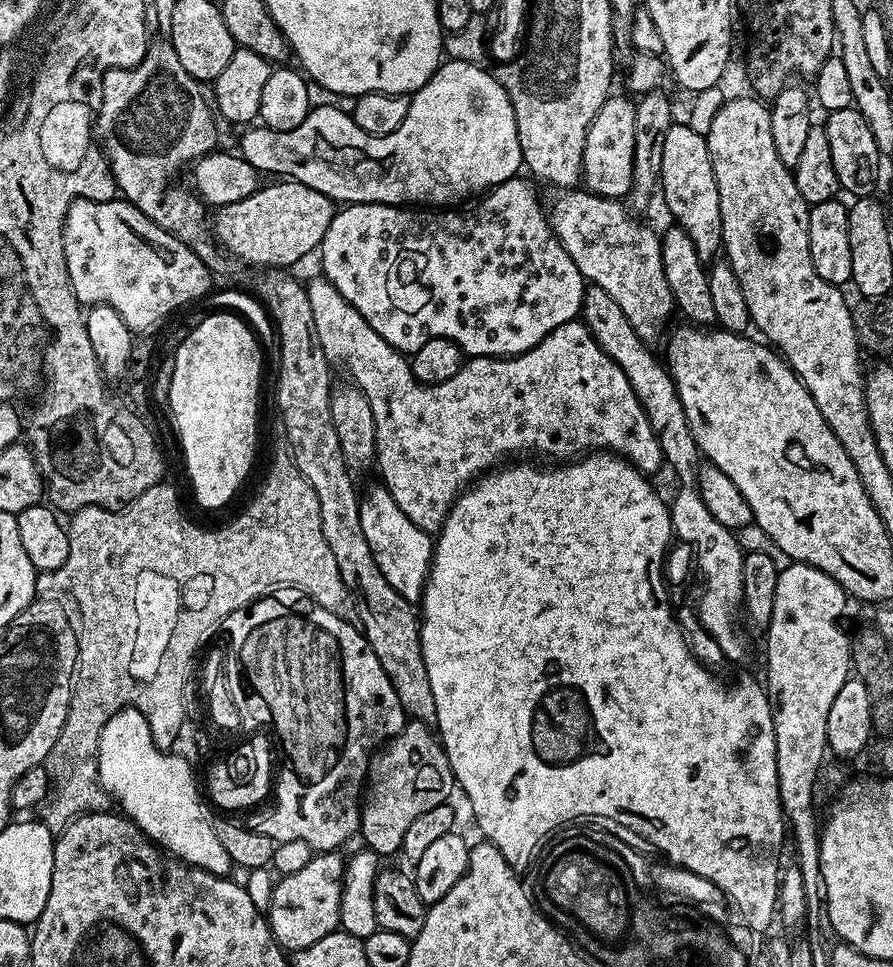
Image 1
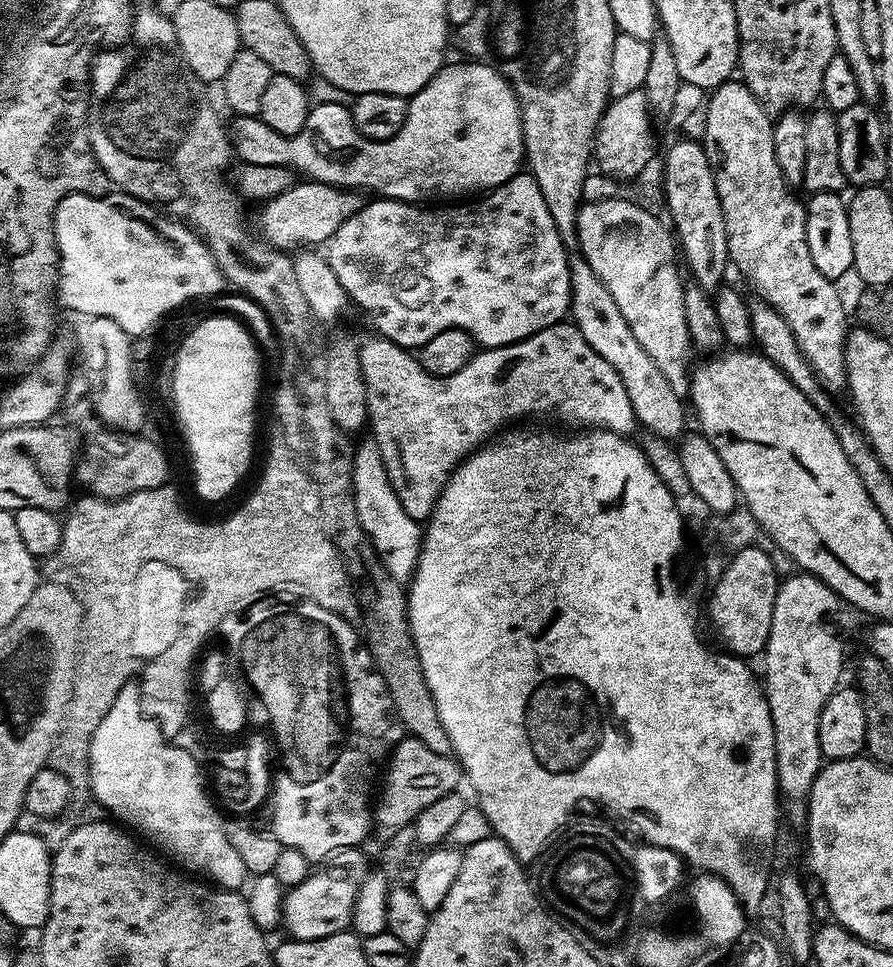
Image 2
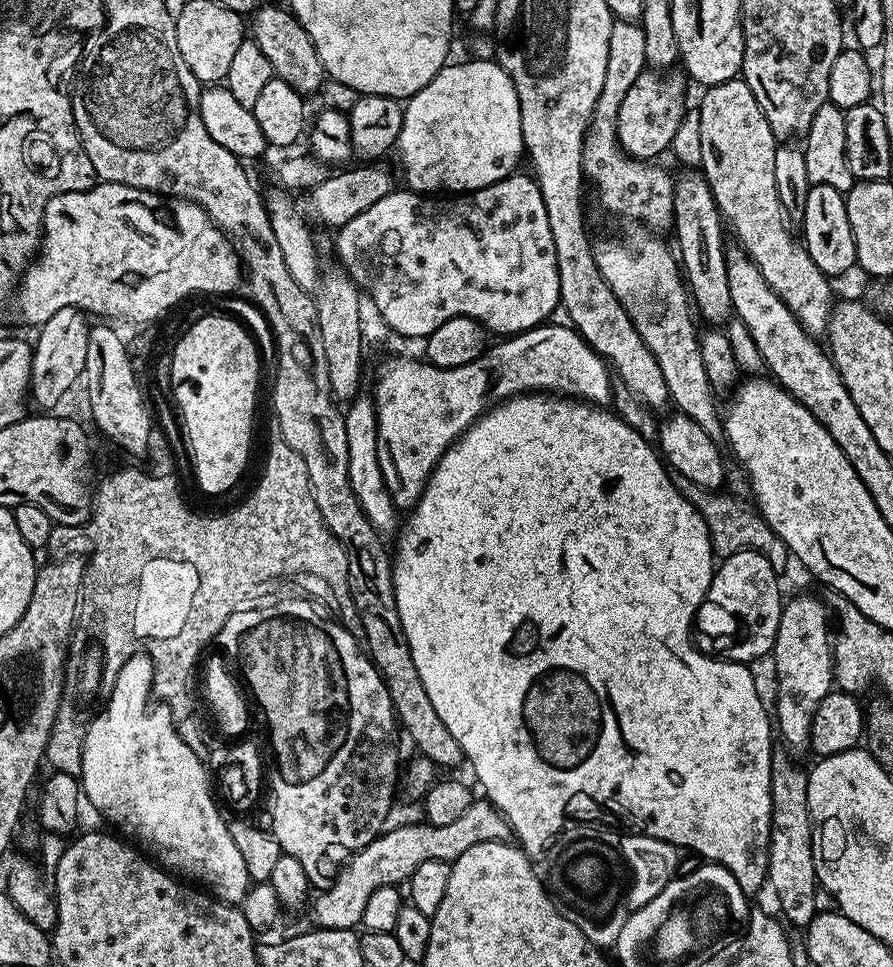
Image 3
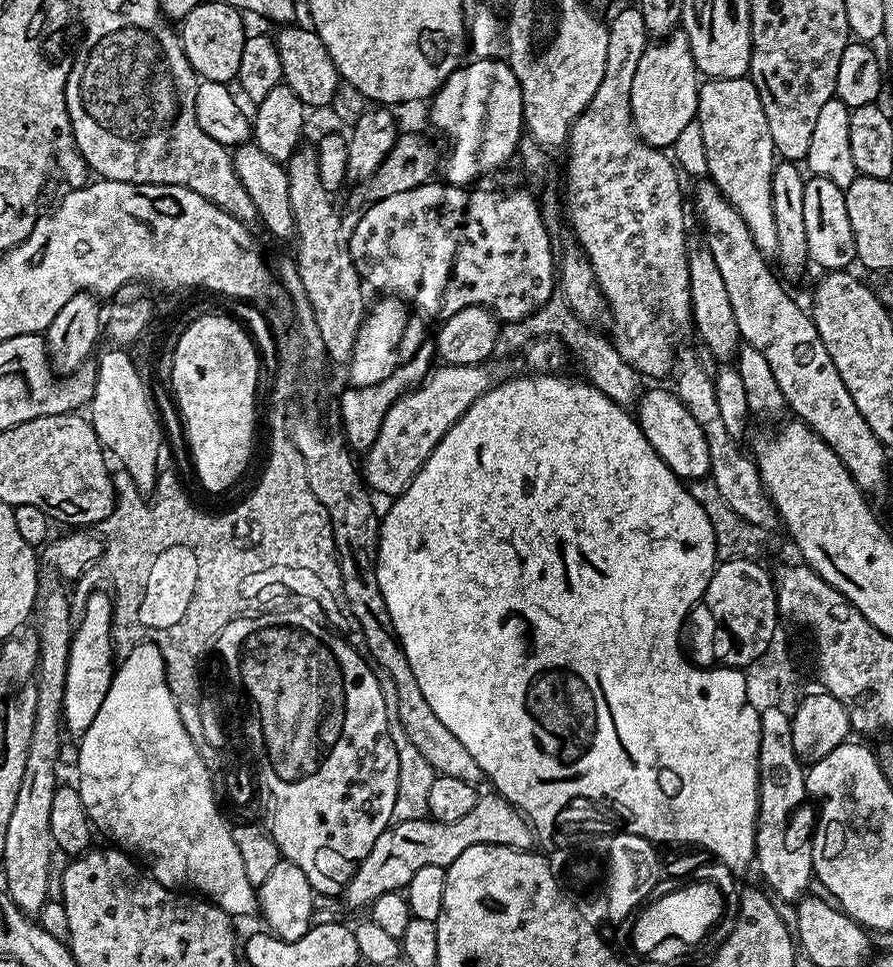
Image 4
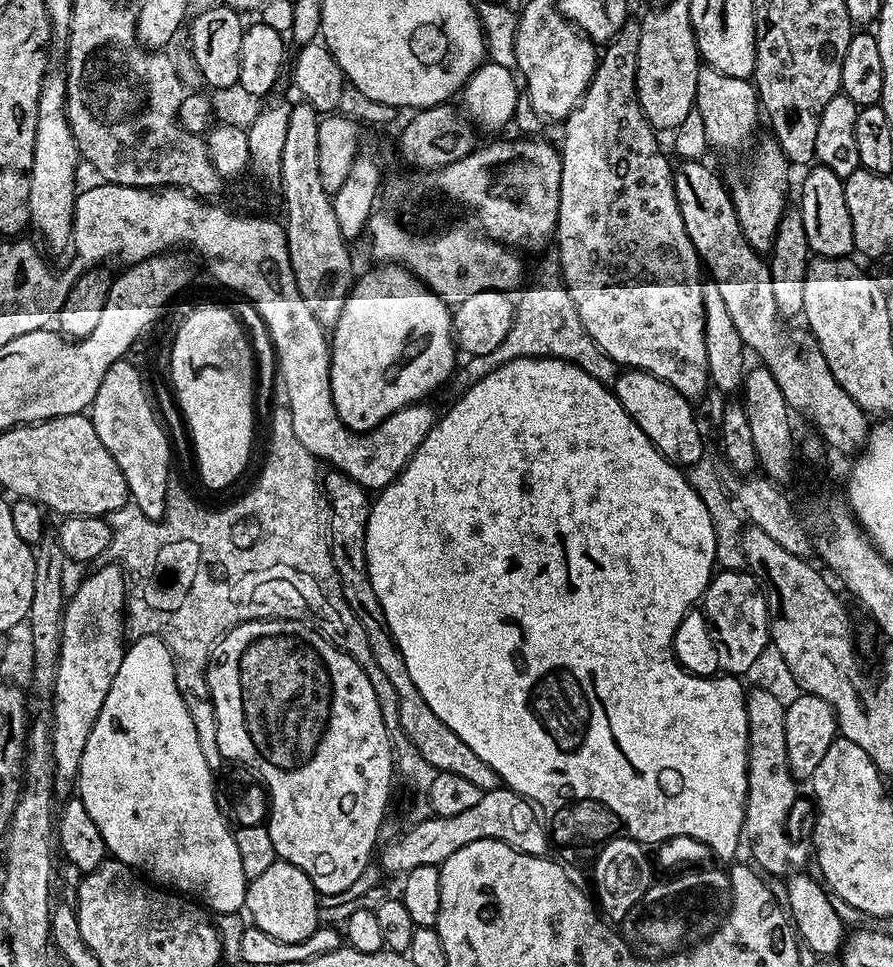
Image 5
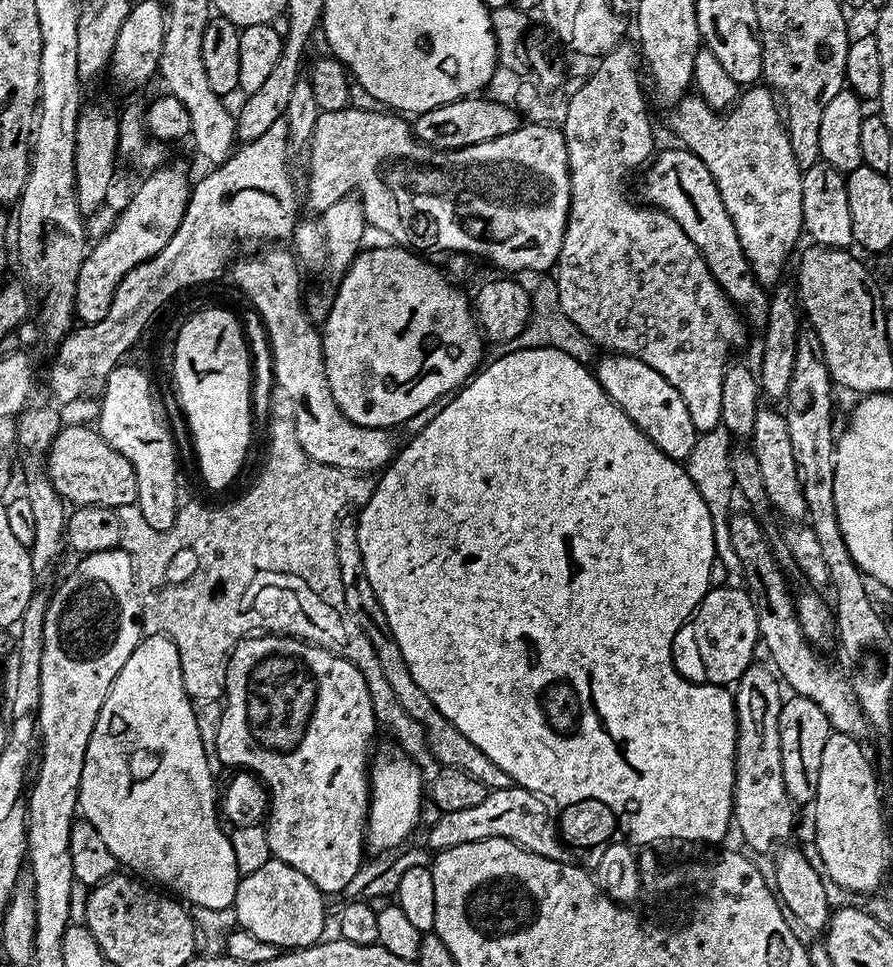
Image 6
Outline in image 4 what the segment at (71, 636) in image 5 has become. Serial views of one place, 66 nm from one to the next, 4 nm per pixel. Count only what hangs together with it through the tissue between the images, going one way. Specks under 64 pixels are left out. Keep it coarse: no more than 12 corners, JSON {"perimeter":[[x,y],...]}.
{"perimeter":[[92,592],[72,633],[63,727],[94,722],[114,671],[114,600]]}

